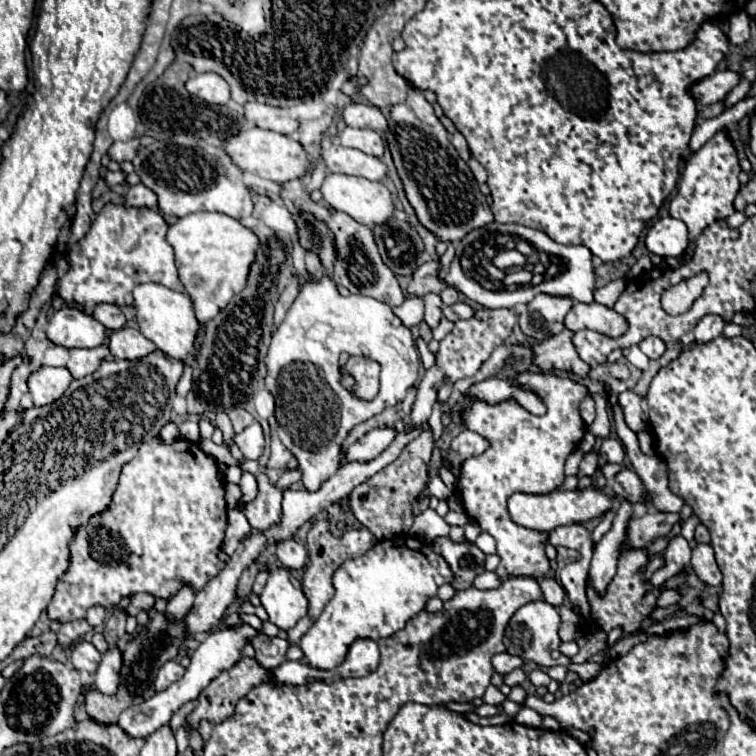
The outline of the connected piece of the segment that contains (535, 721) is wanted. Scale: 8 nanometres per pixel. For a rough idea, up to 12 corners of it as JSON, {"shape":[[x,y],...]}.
{"shape":[[517,714],[515,722],[539,728],[539,714]]}

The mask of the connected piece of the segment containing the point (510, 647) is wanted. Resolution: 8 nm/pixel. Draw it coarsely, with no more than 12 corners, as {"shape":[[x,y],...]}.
{"shape":[[543,600],[521,606],[503,644],[509,654],[553,666],[560,615]]}

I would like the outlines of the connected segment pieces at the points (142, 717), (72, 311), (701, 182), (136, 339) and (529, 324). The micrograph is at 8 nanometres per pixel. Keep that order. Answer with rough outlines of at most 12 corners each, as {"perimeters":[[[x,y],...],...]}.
{"perimeters":[[[245,622],[209,632],[183,678],[121,712],[129,736],[153,734],[259,632]],[[61,308],[47,338],[65,348],[95,348],[105,326],[77,308]],[[719,130],[685,164],[669,214],[689,240],[733,214],[741,164]],[[125,326],[111,334],[109,350],[119,360],[139,360],[157,346]],[[537,294],[519,316],[525,336],[543,342],[565,330],[571,298]]]}

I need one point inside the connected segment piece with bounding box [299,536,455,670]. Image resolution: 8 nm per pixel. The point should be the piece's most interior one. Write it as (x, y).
(376, 594)

